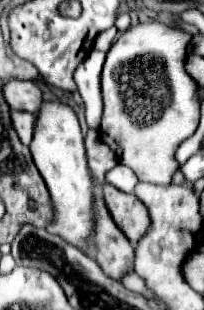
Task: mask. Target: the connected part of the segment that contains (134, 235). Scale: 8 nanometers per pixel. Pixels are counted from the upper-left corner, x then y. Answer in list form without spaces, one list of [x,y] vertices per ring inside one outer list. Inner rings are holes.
[[[107,182],[103,184],[103,196],[115,224],[121,228],[131,244],[137,244],[137,240],[151,226],[145,204],[135,194],[125,194]]]

